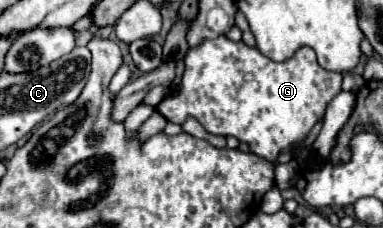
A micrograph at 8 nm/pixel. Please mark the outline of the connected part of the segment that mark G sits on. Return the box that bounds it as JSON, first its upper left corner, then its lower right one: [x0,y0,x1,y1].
[156,36,342,162]

